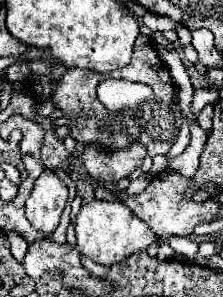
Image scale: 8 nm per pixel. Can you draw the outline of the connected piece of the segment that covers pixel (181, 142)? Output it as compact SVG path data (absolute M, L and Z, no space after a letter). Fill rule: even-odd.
M183 117L182 125L178 134L178 137L176 139L176 142L173 144L173 146L170 148L169 152L167 153L169 164L171 163L171 160L174 157L181 154L185 150L185 148L189 144L189 140L190 140L189 126L186 119Z

